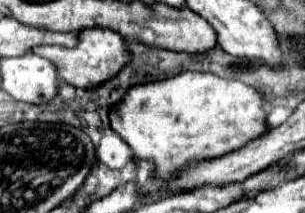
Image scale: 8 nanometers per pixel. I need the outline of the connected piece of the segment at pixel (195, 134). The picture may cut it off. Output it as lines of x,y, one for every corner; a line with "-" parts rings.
184,72
162,82
148,82
132,86
120,104
110,110
112,130
118,132
126,144
132,148
136,160
154,160
154,176
164,180
172,178
196,158
220,158
228,152
242,148
246,142
258,138
268,130
268,118
264,112
262,94
252,86
246,86
238,80
224,80
208,72

